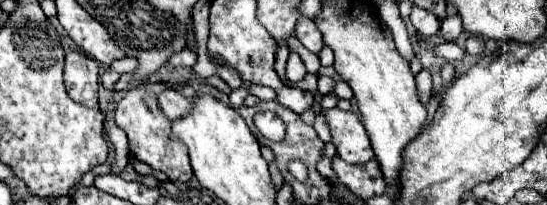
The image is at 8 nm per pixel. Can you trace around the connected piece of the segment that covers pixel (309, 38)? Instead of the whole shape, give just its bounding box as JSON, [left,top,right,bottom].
[297,17,323,53]

